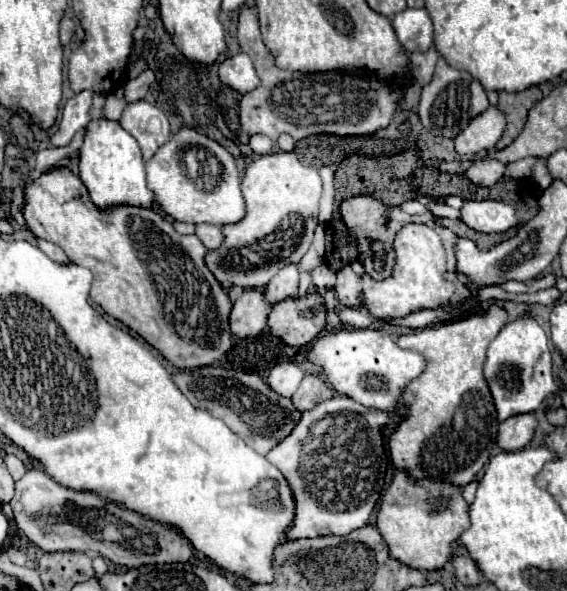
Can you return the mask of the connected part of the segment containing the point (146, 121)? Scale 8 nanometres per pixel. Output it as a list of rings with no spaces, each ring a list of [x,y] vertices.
[[[144,100],[128,104],[124,108],[120,126],[130,132],[140,144],[144,162],[148,162],[158,152],[158,148],[172,138],[170,122],[164,112]]]

